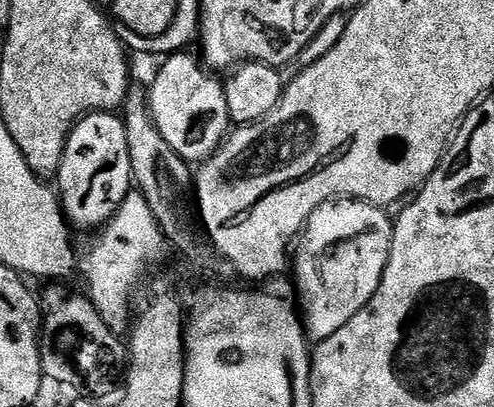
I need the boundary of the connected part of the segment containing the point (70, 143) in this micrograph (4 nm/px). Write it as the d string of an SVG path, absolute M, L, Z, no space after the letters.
M97 111L80 119L69 134L63 149L63 161L55 176L55 190L61 200L65 218L74 228L82 227L85 231L92 227L104 228L131 194L133 186L124 118Z

